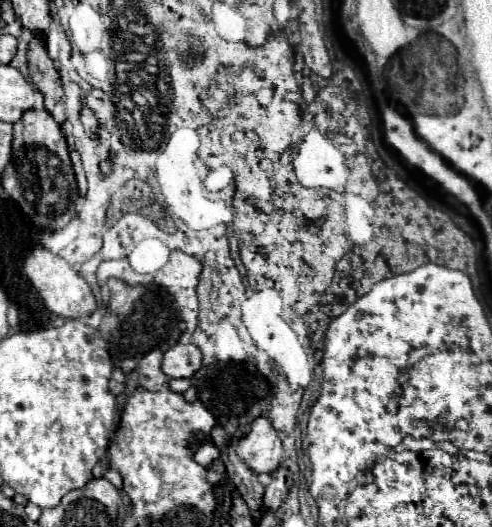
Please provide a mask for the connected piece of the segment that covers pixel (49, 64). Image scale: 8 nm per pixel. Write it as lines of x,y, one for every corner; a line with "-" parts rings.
33,37
27,49
29,59
29,77
45,97
45,109
53,115
57,123
65,121
65,99
61,75
53,65
53,59
47,53
43,37

